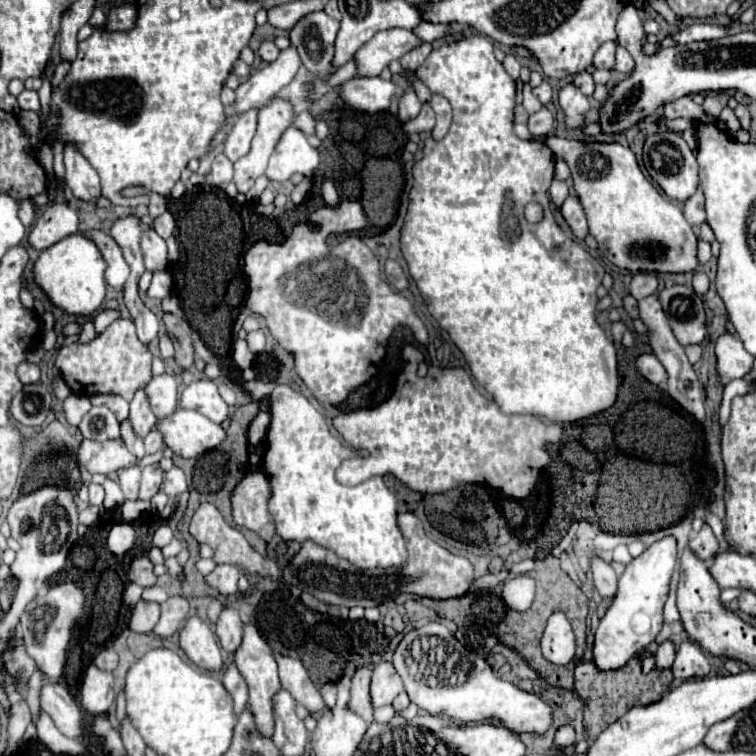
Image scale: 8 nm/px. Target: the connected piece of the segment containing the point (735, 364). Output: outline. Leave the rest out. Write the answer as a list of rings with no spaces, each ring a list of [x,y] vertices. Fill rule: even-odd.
[[[724,332],[716,340],[716,370],[722,386],[732,382],[734,378],[742,378],[752,368],[754,356],[750,356],[742,340],[736,334]]]

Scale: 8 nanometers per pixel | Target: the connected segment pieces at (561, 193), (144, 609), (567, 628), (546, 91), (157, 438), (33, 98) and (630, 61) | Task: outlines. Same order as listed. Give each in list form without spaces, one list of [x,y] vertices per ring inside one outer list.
[[[552,180],[552,186],[550,186],[550,198],[552,198],[554,206],[560,210],[562,202],[568,198],[568,186],[566,186],[566,182]]]
[[[140,600],[140,602],[134,606],[134,610],[132,610],[130,628],[132,628],[134,632],[148,634],[148,632],[152,632],[152,628],[156,626],[158,618],[160,618],[160,604]]]
[[[554,612],[548,618],[542,636],[542,654],[552,664],[568,664],[574,660],[574,632],[564,612]]]
[[[544,80],[540,86],[536,86],[536,88],[532,88],[532,92],[534,92],[534,96],[542,102],[542,104],[548,104],[550,100],[552,100],[552,88],[550,88],[550,84]]]
[[[150,430],[150,434],[144,438],[144,444],[146,444],[148,454],[158,452],[162,448],[162,434],[158,430]]]
[[[22,91],[18,96],[18,105],[22,110],[34,110],[40,112],[40,100],[38,100],[38,92]]]
[[[618,46],[618,50],[616,50],[616,66],[614,66],[614,70],[624,72],[624,74],[630,74],[634,70],[634,58],[622,46]]]

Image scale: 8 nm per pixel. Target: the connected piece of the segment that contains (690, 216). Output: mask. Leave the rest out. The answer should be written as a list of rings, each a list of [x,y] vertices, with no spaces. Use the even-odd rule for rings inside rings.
[[[698,190],[694,196],[690,196],[684,204],[684,216],[690,224],[702,224],[706,220],[706,212],[704,212],[704,194],[702,190]]]

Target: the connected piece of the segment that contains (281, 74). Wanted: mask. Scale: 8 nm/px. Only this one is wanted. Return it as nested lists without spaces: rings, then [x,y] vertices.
[[[290,46],[280,52],[278,60],[266,64],[264,68],[250,74],[238,88],[236,88],[236,102],[226,106],[228,116],[240,116],[250,108],[262,108],[270,98],[278,94],[280,88],[288,86],[294,78],[296,70],[300,68],[298,52]]]

